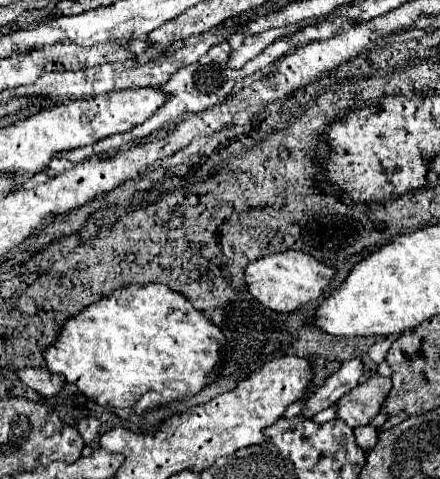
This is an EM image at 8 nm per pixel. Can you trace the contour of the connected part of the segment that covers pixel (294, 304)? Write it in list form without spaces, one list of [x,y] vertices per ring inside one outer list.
[[[283,251],[283,253],[271,253],[257,261],[251,261],[245,267],[245,283],[247,291],[267,309],[273,311],[295,311],[301,305],[319,299],[323,289],[333,281],[335,271],[323,263],[319,263],[315,257],[303,251]]]

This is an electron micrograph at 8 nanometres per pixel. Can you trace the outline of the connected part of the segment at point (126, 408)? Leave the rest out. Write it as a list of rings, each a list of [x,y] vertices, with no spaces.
[[[147,283],[115,289],[107,297],[69,317],[61,325],[55,347],[43,349],[43,359],[51,373],[59,373],[67,383],[75,383],[83,395],[103,407],[119,411],[125,419],[139,423],[147,409],[159,407],[163,401],[189,397],[203,389],[209,383],[209,371],[219,363],[219,343],[223,343],[219,327],[201,311],[193,309],[183,295],[177,295],[161,283]]]

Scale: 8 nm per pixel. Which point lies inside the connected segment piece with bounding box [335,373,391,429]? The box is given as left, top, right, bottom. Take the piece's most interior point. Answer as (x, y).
(358, 407)

